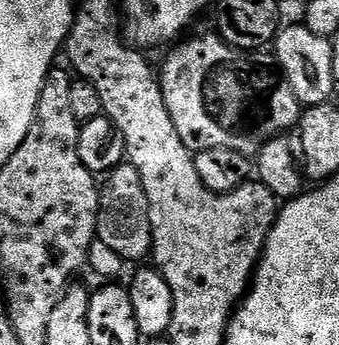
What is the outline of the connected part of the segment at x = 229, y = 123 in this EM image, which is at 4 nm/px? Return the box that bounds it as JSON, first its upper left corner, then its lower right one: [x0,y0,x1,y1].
[158,34,302,157]

